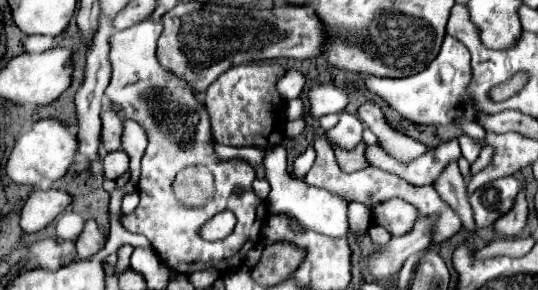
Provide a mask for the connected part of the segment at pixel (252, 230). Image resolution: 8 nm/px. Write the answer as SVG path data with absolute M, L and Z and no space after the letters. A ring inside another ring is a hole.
M146 20L110 36L108 60L112 64L112 80L106 88L106 98L120 104L126 118L142 124L150 140L142 156L142 174L138 182L140 204L132 214L118 216L118 220L128 232L146 236L158 258L178 274L192 274L208 266L216 266L226 274L236 270L244 262L248 250L256 246L260 228L268 218L266 204L252 190L256 178L254 168L246 160L220 160L212 152L210 120L204 106L184 88L184 84L180 84L180 80L172 80L172 74L160 68L156 60L156 40L162 30L161 23ZM188 166L210 168L216 182L216 194L208 200L208 206L186 208L176 200L172 188L174 178ZM238 188L240 192L236 194ZM224 210L234 212L238 220L234 232L220 242L206 242L200 236L200 228Z

